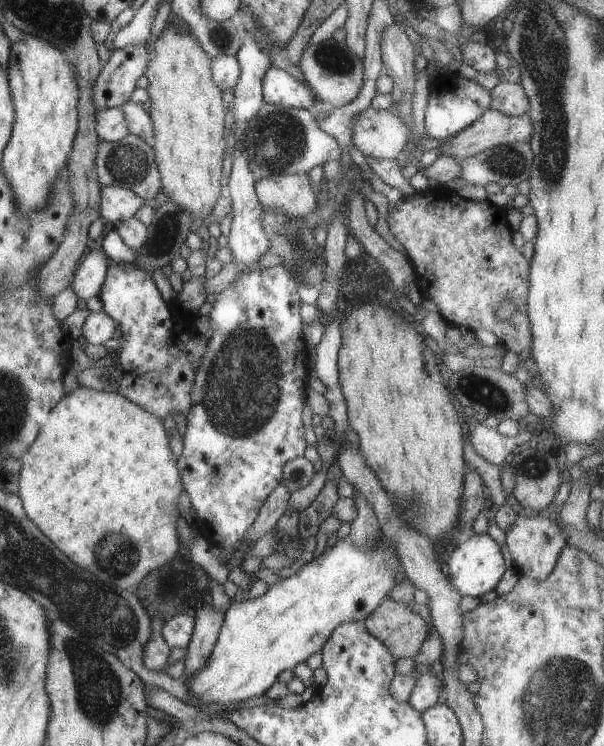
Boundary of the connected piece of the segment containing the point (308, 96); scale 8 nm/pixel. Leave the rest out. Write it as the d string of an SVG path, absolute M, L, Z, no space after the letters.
M271 66L266 72L262 90L266 104L309 111L316 106L315 93L292 74L276 66Z

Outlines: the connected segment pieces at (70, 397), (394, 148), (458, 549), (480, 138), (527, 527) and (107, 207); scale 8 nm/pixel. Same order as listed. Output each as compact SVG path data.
M82 386L76 388L70 394L61 397L58 404L55 404L54 408L50 410L46 422L40 426L36 440L30 444L30 448L22 456L17 495L22 500L24 512L54 543L54 546L66 554L72 562L76 562L80 568L92 572L94 576L102 578L104 582L115 584L118 588L135 591L138 584L152 572L150 568L156 570L158 566L164 566L166 560L170 562L179 552L183 552L177 531L177 520L181 517L178 510L178 500L180 500L180 494L183 490L183 482L178 470L178 458L172 453L168 437L169 434L166 432L163 420L160 420L154 414L150 414L150 412L146 412L138 404L130 402L128 398L124 398L118 393L98 392Z
M362 110L352 128L352 144L364 156L378 159L401 157L410 128L388 110Z
M488 533L472 534L466 542L452 548L446 556L449 580L463 596L484 597L484 594L495 590L506 566L500 552L500 546Z
M488 110L480 120L476 120L472 126L465 128L462 132L452 136L450 141L444 143L438 148L439 156L450 156L459 163L466 158L472 158L489 148L496 148L496 146L504 146L514 142L529 142L532 138L532 120L530 114L526 113L522 116L511 117L497 110Z
M550 513L531 517L518 515L514 524L506 532L505 542L518 572L523 576L530 576L534 580L544 580L554 570L560 552L567 545L559 522Z
M102 186L100 193L100 217L107 220L107 227L114 226L114 222L122 222L135 217L136 212L148 204L142 196L138 196L129 188L117 186Z

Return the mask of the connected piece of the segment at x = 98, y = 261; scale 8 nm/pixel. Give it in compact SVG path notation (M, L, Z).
M101 248L90 249L90 254L76 267L70 288L80 299L88 300L99 294L108 270L108 255Z

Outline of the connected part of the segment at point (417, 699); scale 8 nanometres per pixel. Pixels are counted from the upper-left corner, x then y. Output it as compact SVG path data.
M442 655L429 668L430 672L416 678L414 690L408 700L410 706L420 713L436 705L438 697L443 694L441 689L444 670Z

